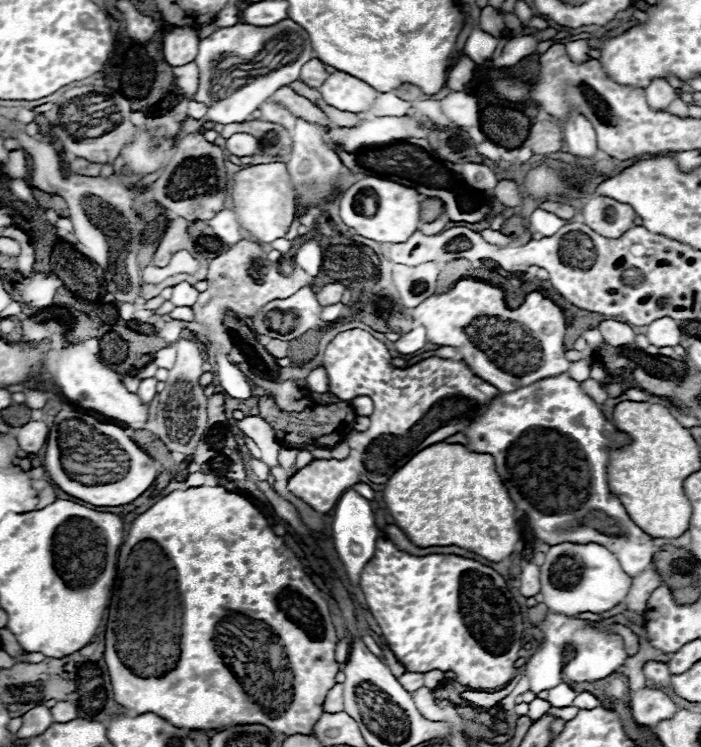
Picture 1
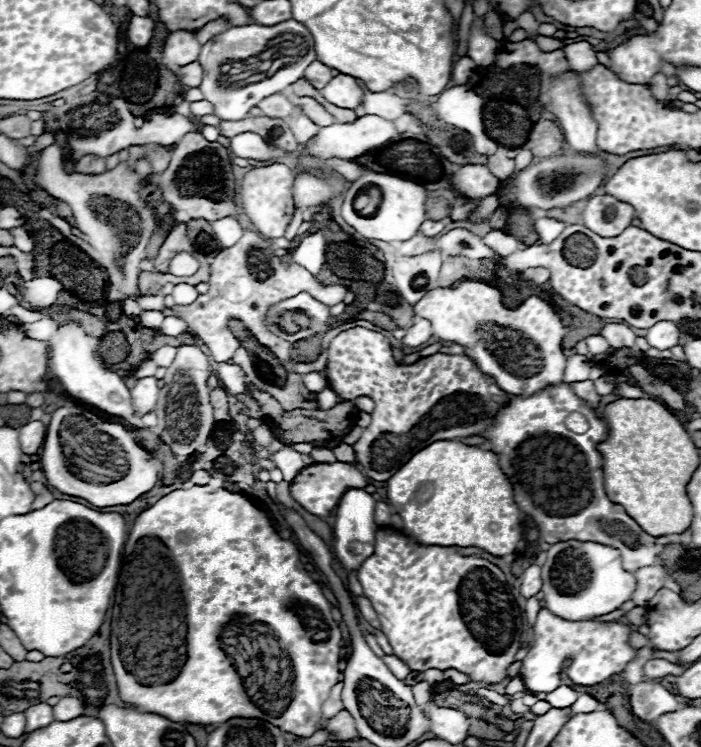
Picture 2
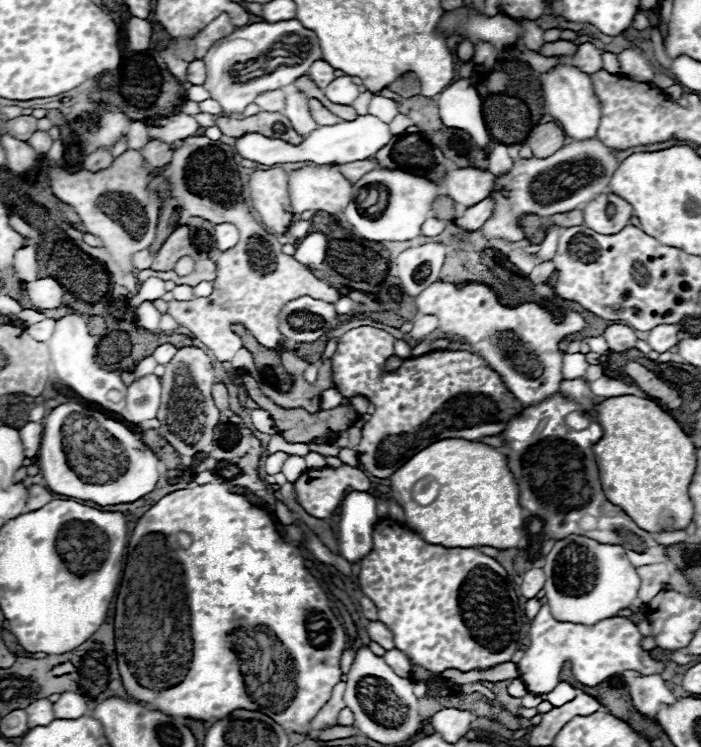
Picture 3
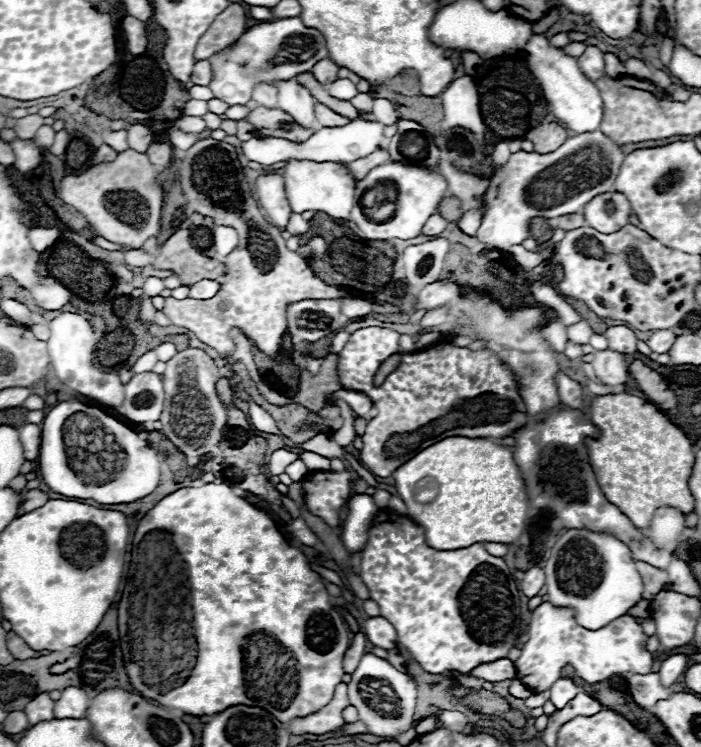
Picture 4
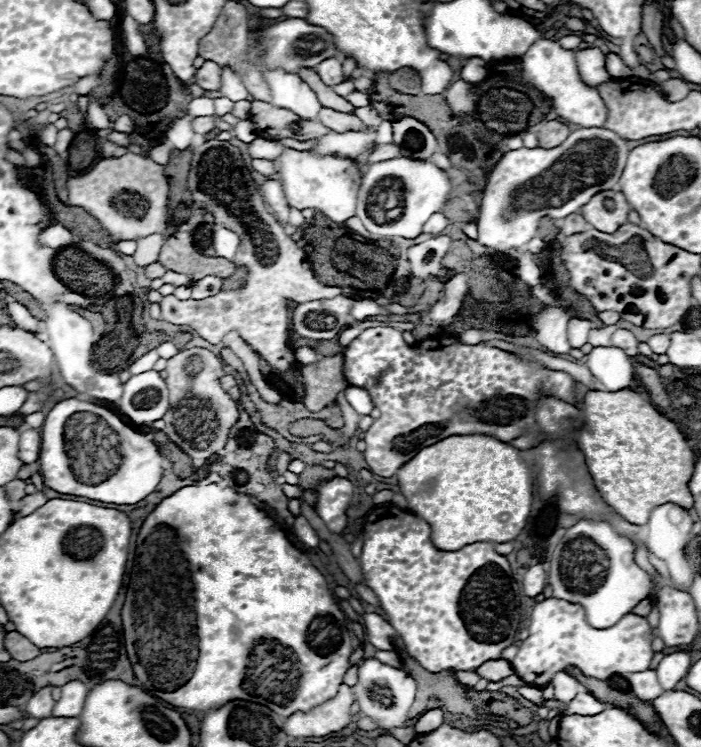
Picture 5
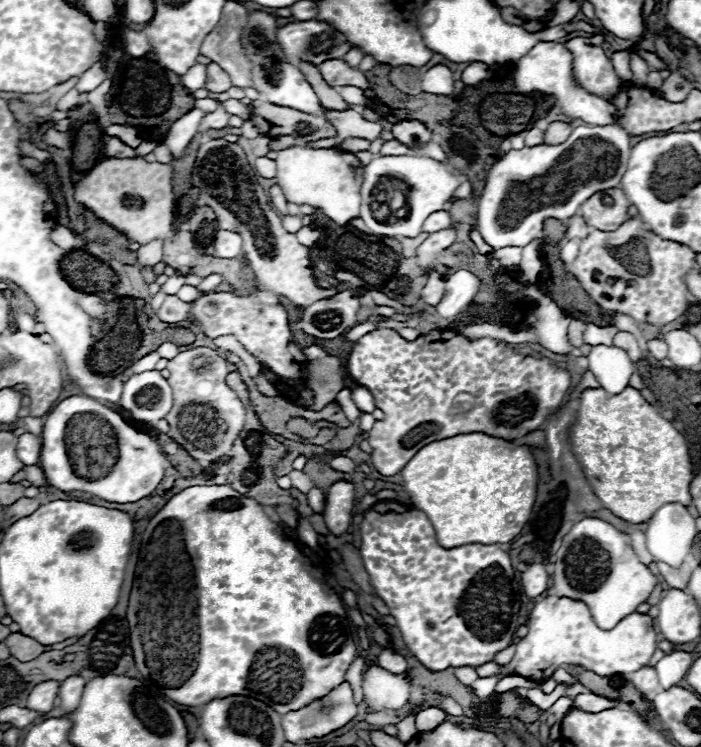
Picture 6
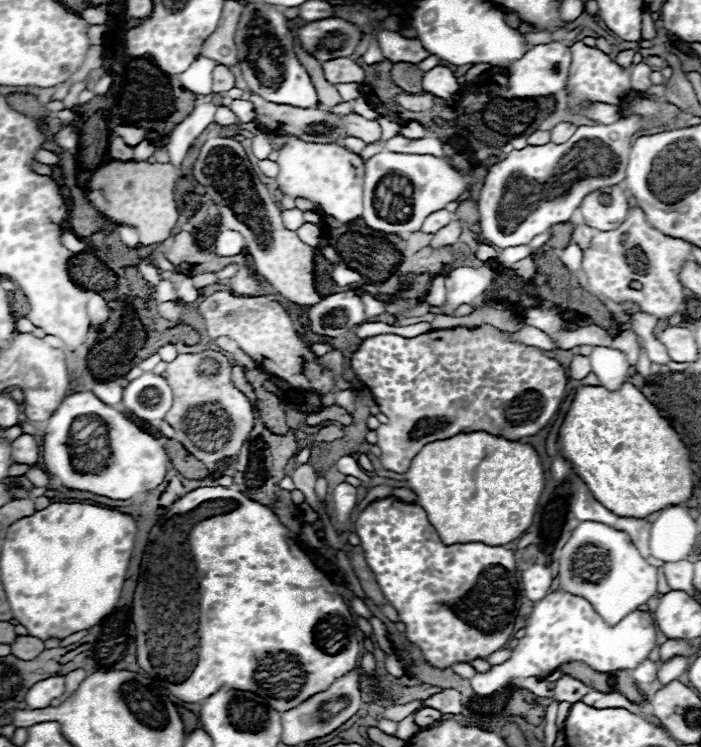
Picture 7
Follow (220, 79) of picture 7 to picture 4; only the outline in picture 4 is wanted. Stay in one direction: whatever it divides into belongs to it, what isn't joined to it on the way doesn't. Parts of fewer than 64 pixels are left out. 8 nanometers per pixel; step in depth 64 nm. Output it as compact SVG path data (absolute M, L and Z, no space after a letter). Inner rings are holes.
M208 60L196 62L194 70L192 70L192 76L190 76L190 82L198 84L198 86L208 86L210 78L212 78L212 68L210 68Z

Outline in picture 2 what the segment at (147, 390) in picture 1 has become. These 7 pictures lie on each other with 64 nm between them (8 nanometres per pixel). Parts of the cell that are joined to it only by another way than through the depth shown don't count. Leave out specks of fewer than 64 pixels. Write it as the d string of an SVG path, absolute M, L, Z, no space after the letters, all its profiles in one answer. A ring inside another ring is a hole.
M152 376L140 378L136 382L136 386L130 390L136 412L138 414L150 412L156 406L156 402L158 402L158 392L160 392L160 388L158 388L158 380L156 378L152 378Z

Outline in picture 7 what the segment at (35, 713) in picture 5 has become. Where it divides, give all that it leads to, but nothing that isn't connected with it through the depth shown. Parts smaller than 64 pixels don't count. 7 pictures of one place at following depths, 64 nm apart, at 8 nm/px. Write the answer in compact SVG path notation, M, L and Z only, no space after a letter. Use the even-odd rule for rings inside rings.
M52 676L42 682L36 682L28 694L26 694L26 704L32 710L48 708L54 698L60 698L64 692L64 678L62 676Z

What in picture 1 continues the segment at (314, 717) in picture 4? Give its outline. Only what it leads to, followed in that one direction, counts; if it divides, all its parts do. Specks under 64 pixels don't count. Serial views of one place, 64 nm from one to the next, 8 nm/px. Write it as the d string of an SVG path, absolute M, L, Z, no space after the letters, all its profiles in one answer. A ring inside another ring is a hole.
M336 684L336 686L330 690L330 694L326 696L326 702L324 702L324 712L334 714L334 712L342 712L342 710L344 710L342 690L344 690L342 684Z

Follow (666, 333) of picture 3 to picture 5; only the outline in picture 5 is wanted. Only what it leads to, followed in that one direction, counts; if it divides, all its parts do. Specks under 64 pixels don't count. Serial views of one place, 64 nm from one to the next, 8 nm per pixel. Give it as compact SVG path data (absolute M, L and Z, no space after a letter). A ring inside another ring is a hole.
M656 334L648 340L648 346L652 348L654 354L666 354L668 346L670 346L670 334Z

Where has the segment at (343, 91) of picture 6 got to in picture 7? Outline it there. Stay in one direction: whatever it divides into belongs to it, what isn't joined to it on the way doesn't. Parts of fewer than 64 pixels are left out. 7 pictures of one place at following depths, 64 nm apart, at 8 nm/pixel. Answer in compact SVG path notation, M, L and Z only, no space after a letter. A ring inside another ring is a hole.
M338 84L336 90L344 102L352 102L352 100L360 98L360 86L358 84Z

